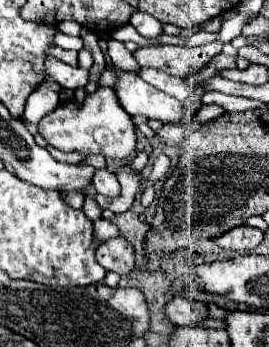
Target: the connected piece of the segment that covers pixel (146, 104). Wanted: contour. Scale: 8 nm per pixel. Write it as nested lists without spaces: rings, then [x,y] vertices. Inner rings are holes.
[[[119,72],[119,80],[115,84],[117,98],[121,100],[121,106],[131,114],[139,114],[147,120],[161,120],[163,124],[179,124],[185,116],[185,106],[157,90],[155,86],[141,80],[135,72]]]

